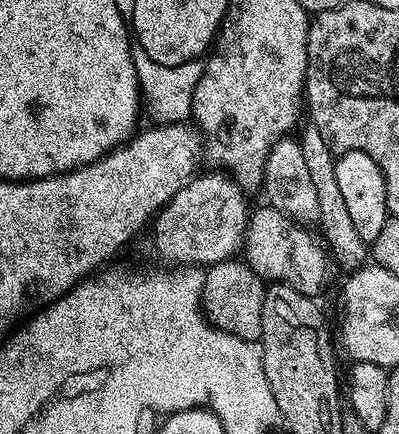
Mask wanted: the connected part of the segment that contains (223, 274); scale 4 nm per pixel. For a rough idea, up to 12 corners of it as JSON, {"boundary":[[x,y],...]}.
{"boundary":[[232,259],[206,266],[203,312],[246,341],[263,335],[267,285]]}

